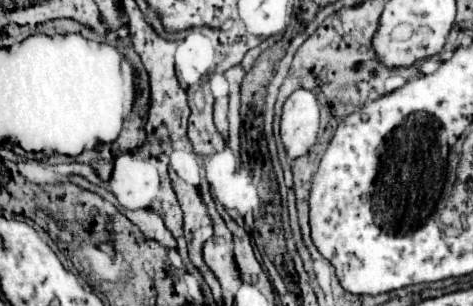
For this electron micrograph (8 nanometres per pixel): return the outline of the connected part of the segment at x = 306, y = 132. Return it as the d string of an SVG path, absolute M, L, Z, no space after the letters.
M297 88L283 104L281 140L289 158L299 158L311 150L319 130L319 102L307 88Z

